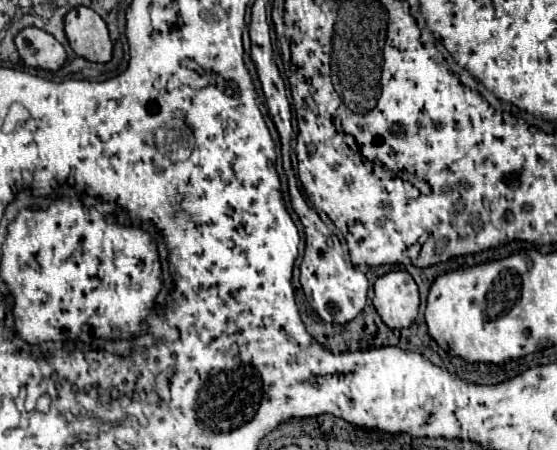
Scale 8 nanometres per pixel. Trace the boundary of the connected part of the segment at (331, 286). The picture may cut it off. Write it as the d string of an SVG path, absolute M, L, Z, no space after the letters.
M295 179L289 181L289 195L291 195L293 209L305 227L305 255L303 255L301 277L299 277L305 297L323 321L345 325L353 321L365 307L367 287L369 287L367 277L345 261L339 239L329 231L329 227L319 219L319 215L305 203Z

